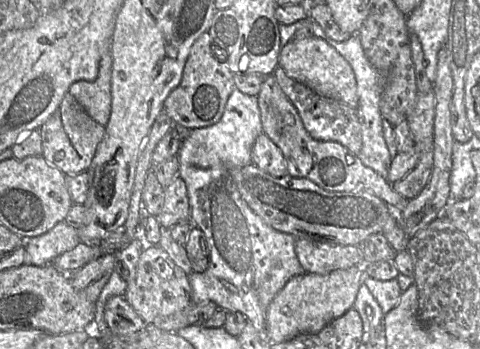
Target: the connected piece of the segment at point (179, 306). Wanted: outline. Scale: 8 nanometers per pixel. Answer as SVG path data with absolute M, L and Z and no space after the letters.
M145 245L140 254L135 277L127 283L125 297L146 324L162 329L160 324L183 313L193 303L188 275L160 247Z

